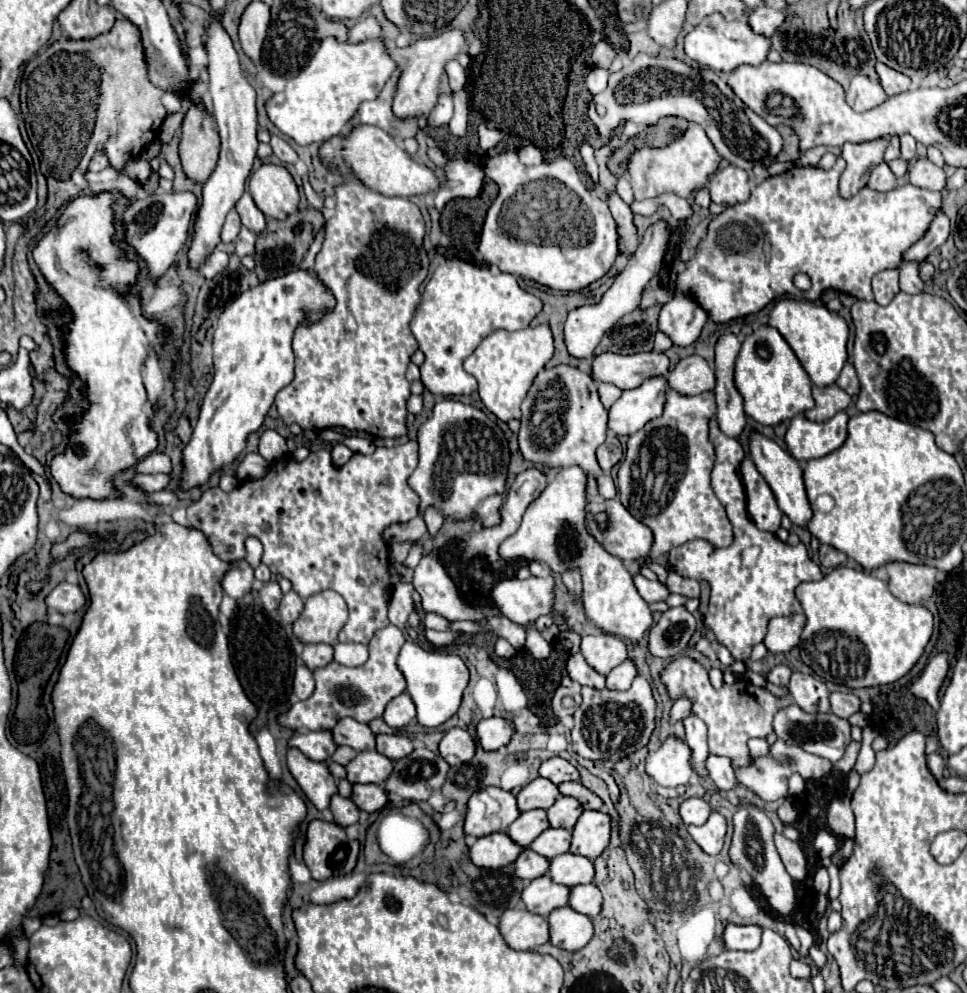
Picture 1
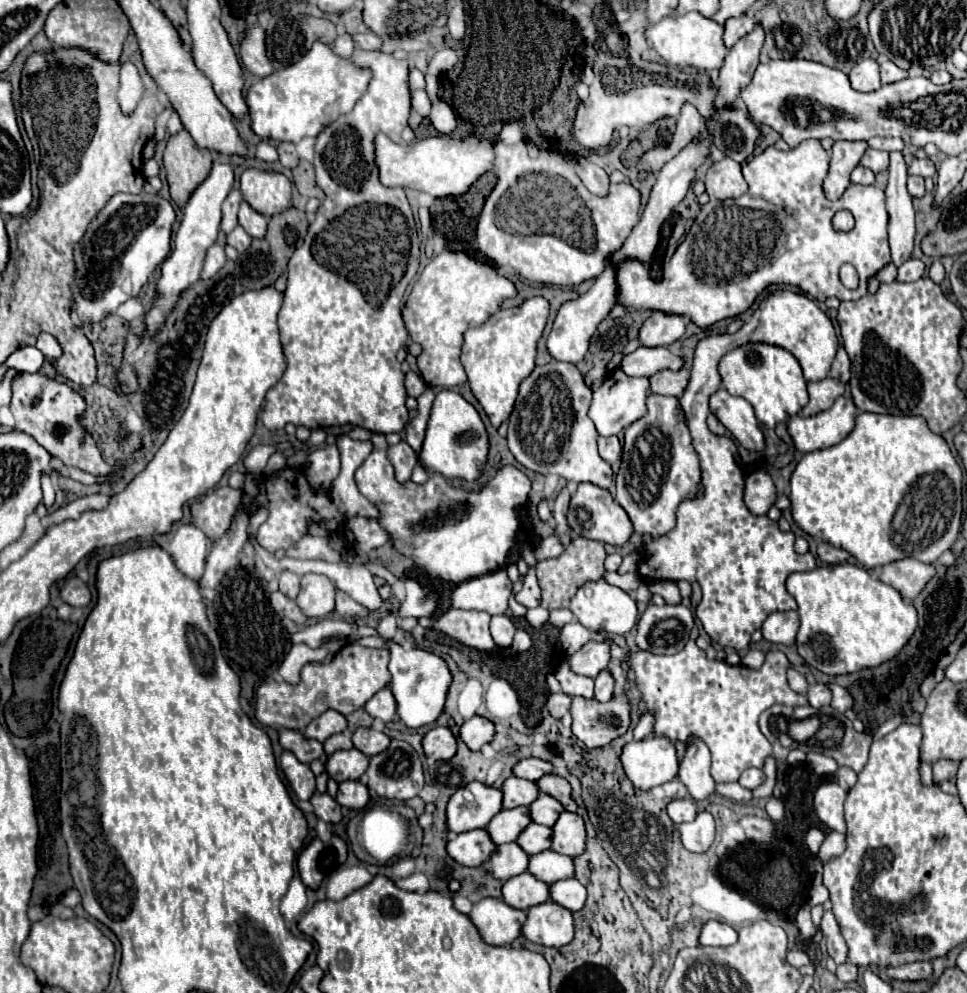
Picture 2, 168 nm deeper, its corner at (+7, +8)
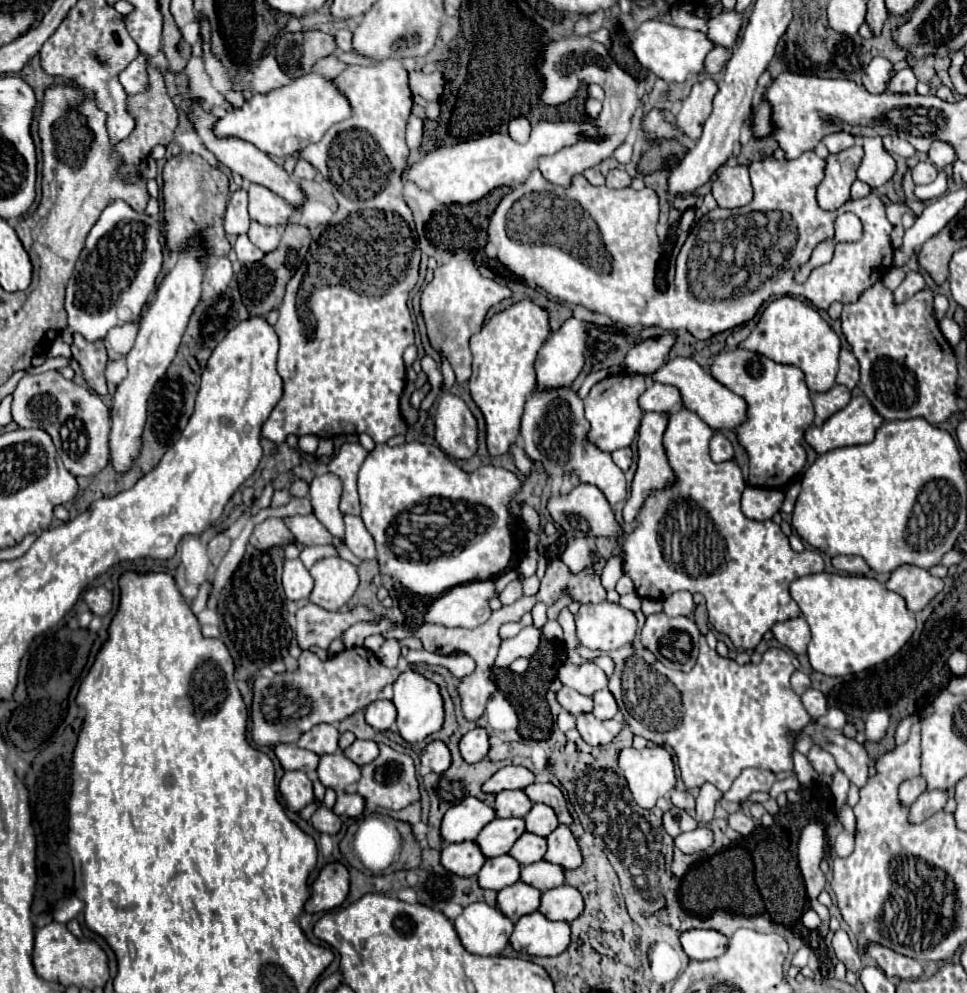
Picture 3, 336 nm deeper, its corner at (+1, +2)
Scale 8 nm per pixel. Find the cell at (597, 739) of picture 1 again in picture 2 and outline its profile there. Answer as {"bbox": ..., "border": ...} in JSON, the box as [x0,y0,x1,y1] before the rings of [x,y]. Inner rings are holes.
{"bbox":[571,662,631,748],"border":[[[613,662],[611,670],[613,670],[613,678],[615,678],[615,696],[609,702],[599,702],[595,698],[587,700],[583,696],[575,696],[573,704],[571,704],[571,716],[573,716],[571,730],[587,748],[603,748],[603,746],[611,744],[615,738],[623,736],[631,724],[631,704],[625,694],[625,688],[623,688],[627,682],[627,676],[623,674],[621,664],[617,664],[617,662]]]}

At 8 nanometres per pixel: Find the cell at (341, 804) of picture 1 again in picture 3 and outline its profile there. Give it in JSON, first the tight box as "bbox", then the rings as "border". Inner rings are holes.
{"bbox":[311,806,341,834],"border":[[[319,806],[315,810],[315,814],[311,816],[311,824],[317,832],[325,832],[325,834],[337,834],[341,830],[341,820],[337,814],[333,814],[333,810]]]}

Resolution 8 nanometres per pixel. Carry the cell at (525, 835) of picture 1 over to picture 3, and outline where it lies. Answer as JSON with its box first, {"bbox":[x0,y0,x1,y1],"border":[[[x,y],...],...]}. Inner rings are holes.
{"bbox":[475,818,525,858],"border":[[[495,818],[491,820],[475,838],[481,854],[485,858],[495,858],[507,854],[515,840],[525,832],[525,822],[521,818]]]}

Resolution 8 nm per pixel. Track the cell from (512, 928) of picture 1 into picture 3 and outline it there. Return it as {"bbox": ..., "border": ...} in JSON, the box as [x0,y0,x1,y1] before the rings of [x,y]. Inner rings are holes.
{"bbox":[453,902,513,956],"border":[[[475,902],[463,908],[463,912],[453,920],[453,926],[467,952],[499,956],[509,944],[513,920],[499,914],[497,908],[491,908],[485,902]]]}

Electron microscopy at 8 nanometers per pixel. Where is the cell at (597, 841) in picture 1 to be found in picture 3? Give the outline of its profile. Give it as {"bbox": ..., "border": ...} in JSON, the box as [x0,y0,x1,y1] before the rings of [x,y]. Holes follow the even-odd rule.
{"bbox":[543,826,583,870],"border":[[[557,826],[547,836],[547,852],[543,860],[551,864],[559,864],[563,870],[573,870],[583,862],[577,840],[571,834],[569,826]]]}

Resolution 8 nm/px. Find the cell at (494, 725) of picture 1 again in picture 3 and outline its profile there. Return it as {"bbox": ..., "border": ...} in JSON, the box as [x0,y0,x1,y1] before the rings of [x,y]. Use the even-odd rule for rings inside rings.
{"bbox":[459,728,489,764],"border":[[[475,728],[467,732],[459,742],[459,752],[467,764],[475,764],[483,760],[489,752],[489,738],[483,728]]]}

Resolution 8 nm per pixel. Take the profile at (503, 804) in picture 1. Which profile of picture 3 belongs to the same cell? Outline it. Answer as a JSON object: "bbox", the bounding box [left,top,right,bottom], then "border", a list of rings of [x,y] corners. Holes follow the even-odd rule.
{"bbox":[441,798,495,844],"border":[[[465,798],[445,812],[441,822],[441,838],[447,844],[475,840],[481,828],[493,818],[495,810],[489,804],[479,802],[477,798]]]}

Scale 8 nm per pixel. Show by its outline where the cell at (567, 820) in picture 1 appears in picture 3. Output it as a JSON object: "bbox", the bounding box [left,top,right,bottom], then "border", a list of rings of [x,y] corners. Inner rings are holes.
{"bbox":[525,804,557,836],"border":[[[533,804],[525,816],[525,830],[537,836],[549,836],[557,828],[557,816],[547,804]]]}

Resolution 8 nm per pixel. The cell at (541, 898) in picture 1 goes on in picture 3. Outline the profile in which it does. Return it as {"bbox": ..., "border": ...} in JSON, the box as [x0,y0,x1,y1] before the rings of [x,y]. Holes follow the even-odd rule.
{"bbox":[497,882,541,922],"border":[[[515,882],[497,892],[497,908],[513,922],[539,908],[541,892],[523,882]]]}

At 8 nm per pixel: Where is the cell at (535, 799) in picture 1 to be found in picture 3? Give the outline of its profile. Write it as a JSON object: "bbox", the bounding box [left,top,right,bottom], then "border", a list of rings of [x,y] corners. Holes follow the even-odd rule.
{"bbox":[495,790,533,818],"border":[[[503,790],[495,796],[497,818],[523,818],[531,810],[533,802],[523,790]]]}

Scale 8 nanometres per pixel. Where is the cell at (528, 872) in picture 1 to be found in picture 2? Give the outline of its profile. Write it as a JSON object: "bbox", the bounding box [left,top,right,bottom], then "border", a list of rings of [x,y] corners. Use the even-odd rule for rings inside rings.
{"bbox":[489,842,529,880],"border":[[[517,842],[501,844],[501,846],[497,846],[497,852],[493,852],[489,864],[491,864],[493,876],[497,876],[501,880],[509,880],[527,870],[529,854]]]}

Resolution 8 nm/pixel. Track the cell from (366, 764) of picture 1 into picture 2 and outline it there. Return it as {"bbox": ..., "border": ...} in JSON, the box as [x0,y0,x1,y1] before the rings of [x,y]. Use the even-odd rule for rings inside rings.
{"bbox":[325,748,369,780],"border":[[[351,748],[351,750],[339,750],[331,754],[325,760],[325,770],[327,774],[337,780],[359,780],[369,768],[369,756],[365,756],[361,750]]]}

